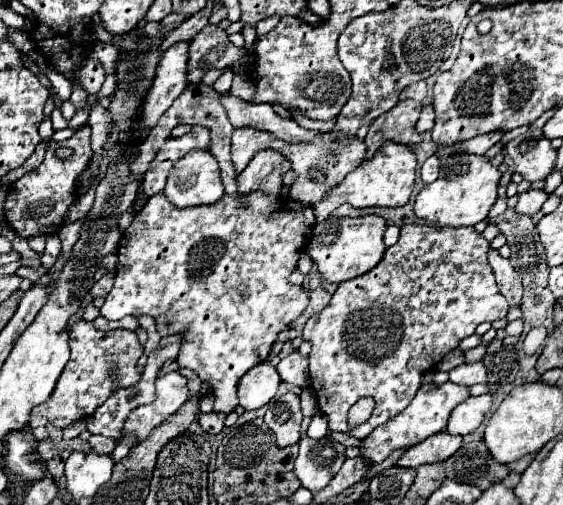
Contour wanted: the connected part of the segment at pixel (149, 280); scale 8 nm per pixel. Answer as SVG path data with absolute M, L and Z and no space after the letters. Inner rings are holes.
M162 192L150 196L120 238L116 250L116 282L106 294L100 314L108 320L120 320L128 314L148 314L158 322L158 334L166 336L184 332L182 350L176 362L182 368L194 370L200 380L212 384L212 394L216 398L214 412L230 414L238 404L238 380L250 368L266 360L278 332L286 330L308 306L308 290L302 286L290 286L288 276L296 270L298 252L304 248L306 240L310 240L314 222L308 204L298 204L284 196L266 196L262 192L248 196L224 194L212 208L194 206L186 210L178 210Z

